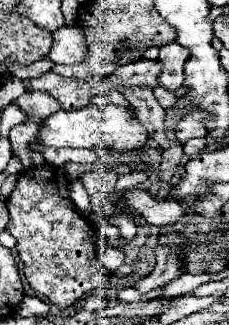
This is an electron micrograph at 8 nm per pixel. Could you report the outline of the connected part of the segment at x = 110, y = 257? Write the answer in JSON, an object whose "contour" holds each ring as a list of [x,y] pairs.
{"contour":[[[106,248],[104,256],[102,256],[102,264],[108,266],[110,270],[116,270],[118,266],[122,266],[124,262],[124,254],[118,248]]]}

